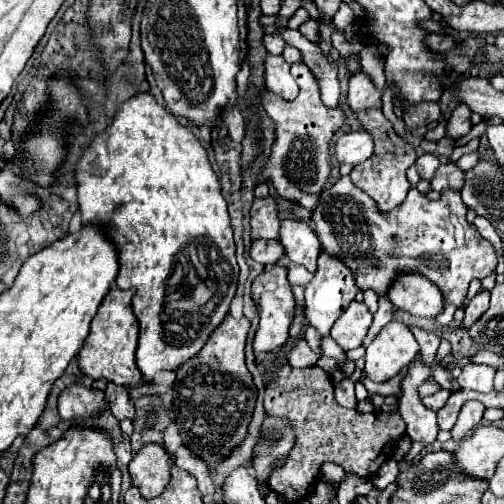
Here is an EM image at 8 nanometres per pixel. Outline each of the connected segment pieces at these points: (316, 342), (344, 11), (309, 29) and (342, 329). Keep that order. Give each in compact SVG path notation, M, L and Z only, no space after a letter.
M308 327L308 329L306 329L306 341L308 341L308 345L310 345L310 349L312 349L314 353L320 353L320 355L322 355L322 349L320 349L322 337L318 335L318 331L316 331L314 327Z
M341 4L332 19L332 23L339 29L345 29L352 22L353 17L352 9L346 4Z
M310 17L310 19L306 19L300 27L298 27L298 31L306 37L306 39L310 39L310 41L314 41L316 37L318 37L318 25L316 25L316 21Z
M352 301L350 307L336 319L330 335L344 349L356 349L362 345L368 329L372 325L372 313L364 303Z

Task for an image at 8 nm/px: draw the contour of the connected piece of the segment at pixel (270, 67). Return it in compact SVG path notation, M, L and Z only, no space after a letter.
M266 57L266 87L268 91L290 101L298 97L298 85L290 75L290 65L282 57Z

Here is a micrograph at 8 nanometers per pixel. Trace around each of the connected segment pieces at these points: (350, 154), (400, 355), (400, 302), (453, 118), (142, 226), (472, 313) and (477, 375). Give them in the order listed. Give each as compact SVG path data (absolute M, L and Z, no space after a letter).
M354 131L340 135L336 141L336 159L340 163L358 165L366 161L374 151L374 143L366 131Z
M390 321L366 349L366 373L374 383L384 383L408 367L418 355L418 343L402 321Z
M420 273L400 275L392 283L388 299L398 309L408 311L416 317L434 319L444 311L444 297L440 289L432 281L426 281L426 277L422 277Z
M458 105L450 115L446 135L452 139L460 139L468 135L470 129L472 129L472 109L468 105Z
M140 93L132 99L128 99L126 103L120 105L112 125L100 133L92 145L84 151L78 169L76 169L76 183L78 183L78 203L80 203L80 211L82 211L82 221L94 221L100 219L106 223L108 229L108 237L116 243L118 247L118 259L120 259L120 273L116 277L116 285L120 289L134 289L134 297L132 297L132 307L134 307L134 315L138 317L140 323L140 341L138 341L138 351L136 351L136 363L144 375L144 381L154 379L154 375L158 371L164 369L176 369L182 363L186 363L188 359L192 359L202 345L208 341L210 333L216 329L216 325L220 325L224 321L224 317L228 315L228 307L234 299L236 293L236 285L238 285L238 263L236 263L236 243L232 237L232 227L230 227L230 217L228 217L228 205L226 199L220 191L220 183L218 177L208 161L206 149L196 141L196 137L192 135L192 131L188 127L182 127L176 117L166 111L152 93Z
M480 291L476 297L472 297L470 299L470 303L466 305L466 315L464 315L464 325L466 327L470 327L484 311L486 311L486 307L488 307L488 301L490 301L490 291Z
M470 363L470 365L466 365L462 369L462 375L458 377L458 383L464 389L474 389L474 391L480 391L480 393L490 393L492 391L492 383L494 383L494 375L496 375L494 367Z

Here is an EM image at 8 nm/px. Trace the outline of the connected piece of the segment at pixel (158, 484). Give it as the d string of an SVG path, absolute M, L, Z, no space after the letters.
M148 443L134 455L128 469L132 475L132 483L140 489L142 497L154 499L162 493L162 489L166 489L166 483L170 483L172 465L174 461L162 445Z

